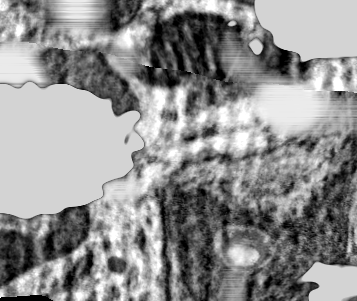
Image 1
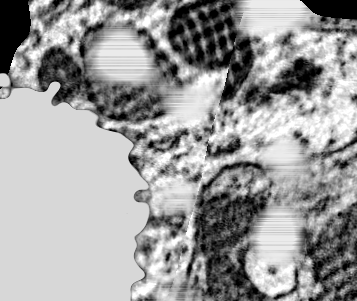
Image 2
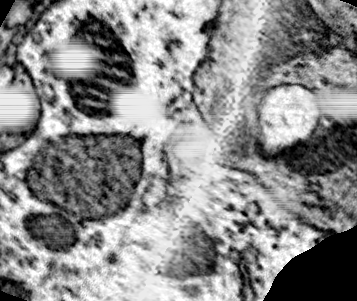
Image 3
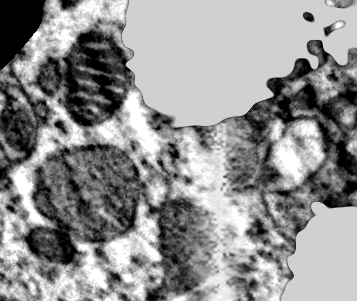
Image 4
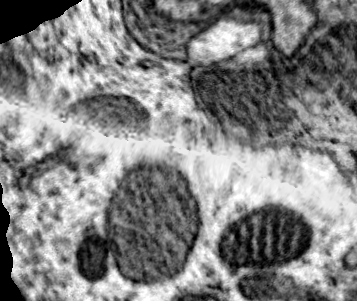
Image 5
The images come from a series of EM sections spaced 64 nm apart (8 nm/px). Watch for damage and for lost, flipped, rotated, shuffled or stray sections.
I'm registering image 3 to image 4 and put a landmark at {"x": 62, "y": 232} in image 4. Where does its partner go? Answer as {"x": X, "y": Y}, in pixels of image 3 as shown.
{"x": 56, "y": 216}

